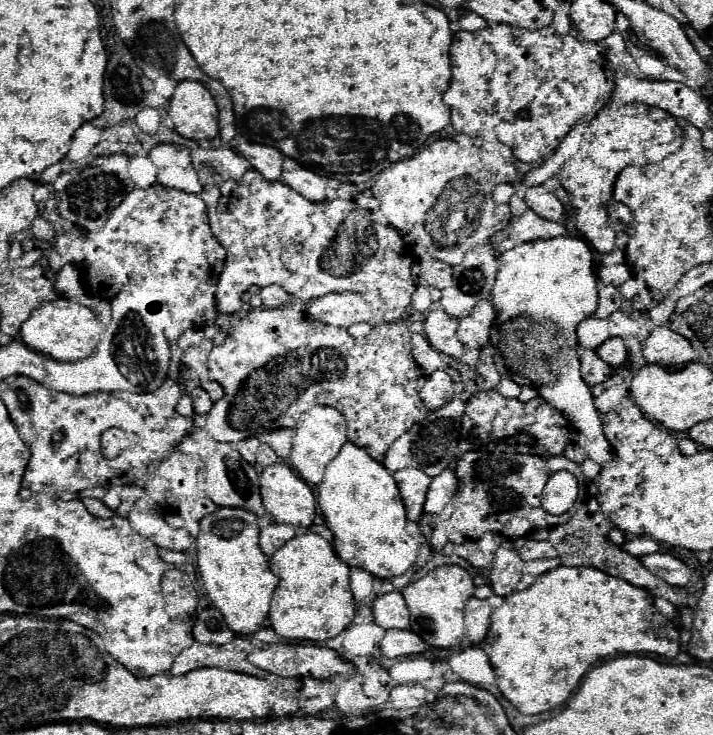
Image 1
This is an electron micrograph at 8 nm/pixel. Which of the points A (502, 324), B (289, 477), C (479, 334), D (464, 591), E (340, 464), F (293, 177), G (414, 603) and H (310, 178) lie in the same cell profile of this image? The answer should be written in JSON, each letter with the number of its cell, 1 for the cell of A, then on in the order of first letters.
{"A":1,"B":2,"C":3,"D":4,"E":5,"F":6,"G":4,"H":6}

